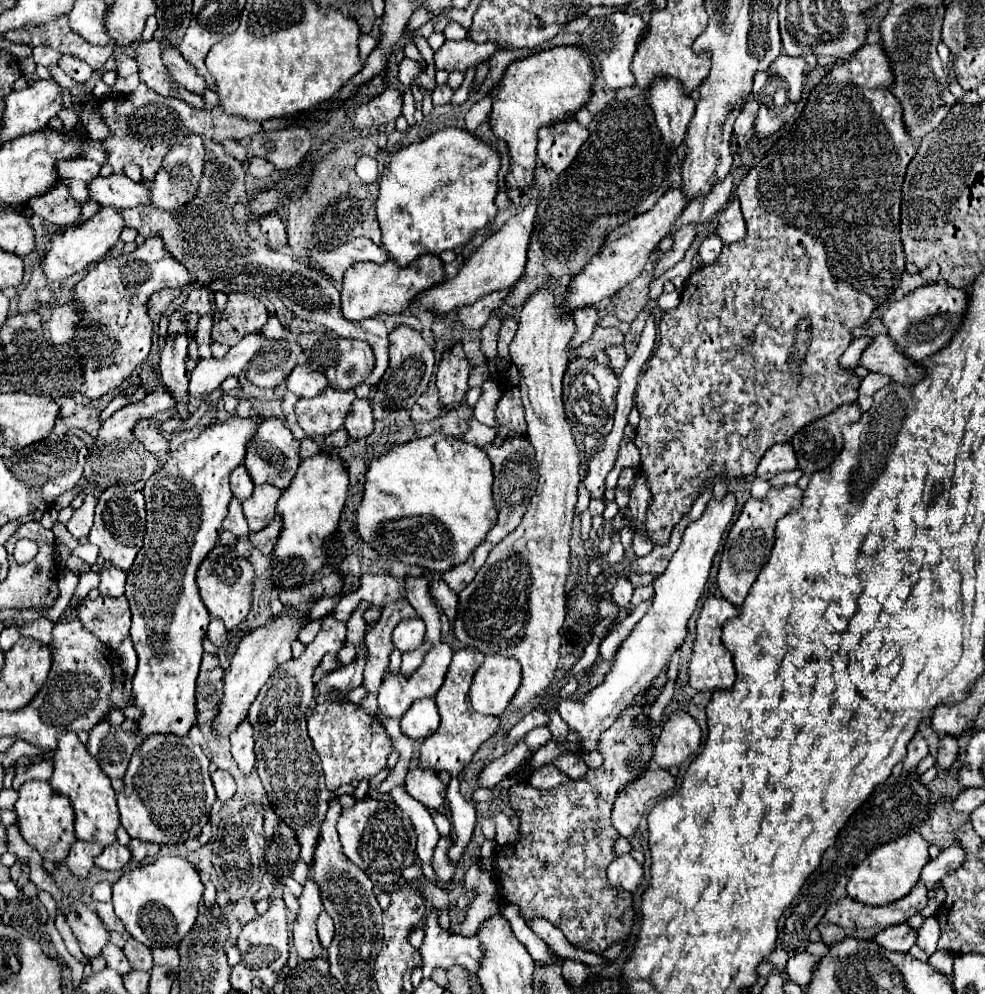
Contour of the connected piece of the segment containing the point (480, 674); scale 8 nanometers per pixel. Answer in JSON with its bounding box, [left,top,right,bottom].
[470,656,520,716]

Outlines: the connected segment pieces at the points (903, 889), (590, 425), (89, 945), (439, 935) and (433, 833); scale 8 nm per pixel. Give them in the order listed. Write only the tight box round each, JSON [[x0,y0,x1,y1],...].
[[848,832,928,906],[564,358,618,438],[66,902,110,960],[420,910,484,978],[390,788,440,862]]

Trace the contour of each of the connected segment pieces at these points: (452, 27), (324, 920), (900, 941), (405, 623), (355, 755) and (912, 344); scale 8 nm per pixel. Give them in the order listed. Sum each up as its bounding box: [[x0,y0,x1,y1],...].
[[442,22,466,40],[316,910,334,948],[874,924,916,952],[392,616,426,652],[308,704,392,792],[880,282,968,362]]

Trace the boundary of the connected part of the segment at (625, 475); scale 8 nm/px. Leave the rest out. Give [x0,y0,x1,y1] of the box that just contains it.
[617,467,637,488]

